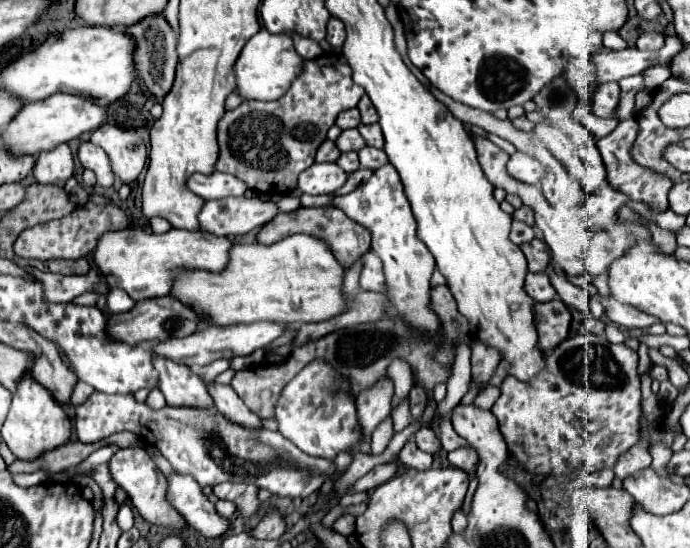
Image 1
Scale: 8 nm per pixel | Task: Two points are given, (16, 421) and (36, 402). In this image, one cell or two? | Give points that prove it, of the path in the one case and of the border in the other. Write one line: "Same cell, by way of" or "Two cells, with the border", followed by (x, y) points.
Same cell, by way of (27, 414)

